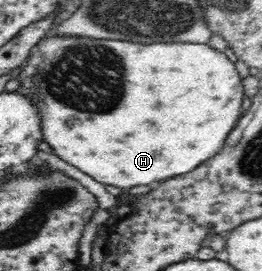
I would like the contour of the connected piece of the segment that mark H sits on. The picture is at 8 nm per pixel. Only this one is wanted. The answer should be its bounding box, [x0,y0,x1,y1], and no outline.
[16,34,244,188]

